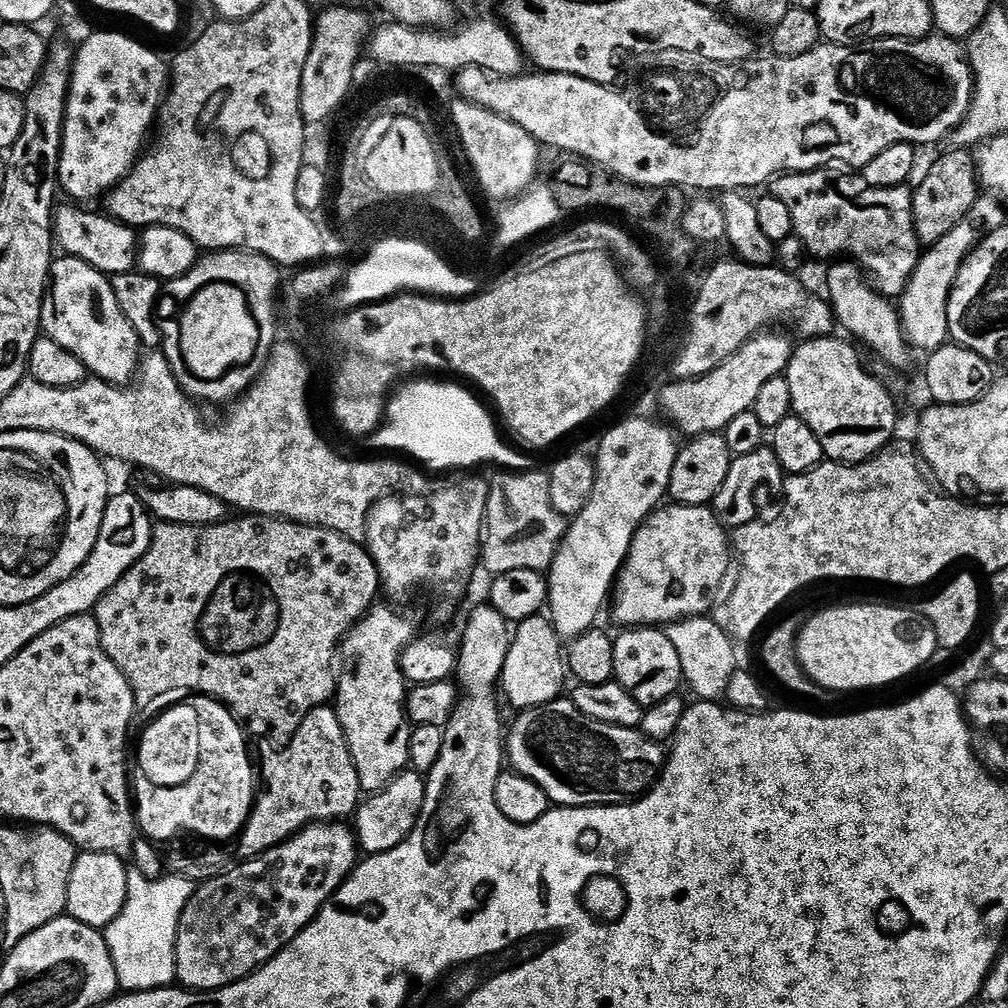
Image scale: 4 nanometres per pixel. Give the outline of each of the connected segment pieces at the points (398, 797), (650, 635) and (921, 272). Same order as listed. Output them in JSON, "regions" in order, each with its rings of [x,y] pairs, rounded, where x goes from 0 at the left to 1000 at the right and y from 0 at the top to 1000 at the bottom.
{"regions":[[[[402,764],[393,773],[388,774],[377,786],[368,787],[354,801],[351,807],[351,824],[358,842],[362,846],[372,847],[391,843],[391,839],[400,837],[411,823],[421,799],[422,771],[412,764]]],[[[647,621],[642,625],[619,625],[608,634],[610,678],[615,679],[642,704],[651,698],[664,694],[672,689],[680,678],[677,665],[677,653],[673,653],[673,645],[669,645],[669,637],[665,637],[662,626]]],[[[973,191],[958,216],[945,228],[938,232],[931,241],[922,243],[914,253],[913,260],[900,282],[900,288],[891,300],[891,315],[897,334],[904,344],[918,349],[931,346],[939,340],[940,331],[940,300],[944,290],[945,280],[948,279],[949,270],[957,255],[965,248],[984,228],[997,221],[997,207],[991,198],[983,191]]]]}

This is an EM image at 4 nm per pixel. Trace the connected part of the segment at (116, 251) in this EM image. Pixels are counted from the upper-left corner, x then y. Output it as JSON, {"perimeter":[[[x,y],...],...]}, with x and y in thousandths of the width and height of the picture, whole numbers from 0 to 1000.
{"perimeter":[[[63,201],[55,207],[52,216],[52,233],[63,253],[77,256],[93,264],[108,276],[117,272],[125,272],[136,265],[139,245],[136,227],[122,222],[119,218],[112,218],[106,213],[97,214],[91,210],[85,210],[81,207],[84,205],[76,204],[74,201]]]}

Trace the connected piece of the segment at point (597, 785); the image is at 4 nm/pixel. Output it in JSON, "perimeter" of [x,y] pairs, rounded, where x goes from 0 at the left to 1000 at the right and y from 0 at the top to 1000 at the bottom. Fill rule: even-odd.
{"perimeter":[[[555,692],[546,695],[545,698],[534,699],[532,702],[521,702],[513,710],[516,711],[509,716],[508,723],[502,726],[503,757],[505,754],[508,757],[505,758],[507,765],[513,766],[515,770],[521,770],[526,776],[530,776],[536,780],[540,787],[543,788],[545,795],[557,802],[590,802],[592,800],[626,796],[638,790],[651,777],[661,757],[661,742],[658,737],[643,733],[642,730],[630,722],[618,722],[617,720],[609,720],[601,716],[593,716],[589,712],[577,708],[577,704],[573,704],[573,700],[565,692]]]}

